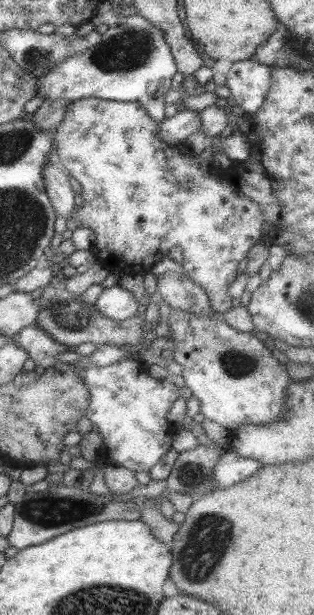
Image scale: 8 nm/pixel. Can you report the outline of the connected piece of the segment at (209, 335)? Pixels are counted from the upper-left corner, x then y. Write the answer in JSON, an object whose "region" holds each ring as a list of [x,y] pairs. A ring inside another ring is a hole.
{"region":[[[173,311],[168,327],[173,341],[172,361],[181,365],[181,376],[191,396],[198,399],[199,413],[205,420],[232,429],[245,424],[266,424],[280,418],[284,391],[291,380],[284,364],[275,360],[260,335],[242,333],[207,311],[206,316]]]}

